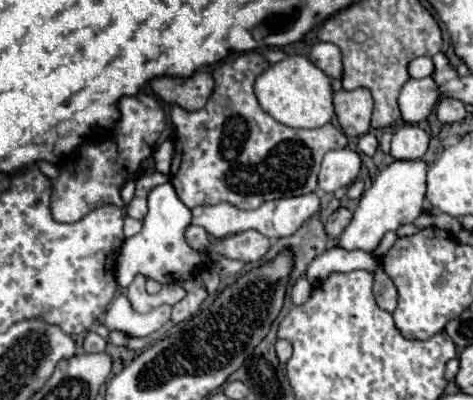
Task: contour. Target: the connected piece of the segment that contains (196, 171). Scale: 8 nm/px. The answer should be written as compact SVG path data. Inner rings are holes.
M245 52L229 62L223 62L219 68L213 70L215 92L201 110L187 112L179 106L171 108L171 122L173 122L171 140L175 144L175 154L169 180L185 206L195 208L195 206L215 206L217 202L229 202L239 210L253 210L267 200L285 196L303 196L315 192L323 156L333 148L347 146L347 136L333 124L325 124L315 130L297 130L273 120L259 106L257 96L253 92L257 76L261 76L267 68L269 62L259 52ZM235 140L243 140L237 156L235 156Z

